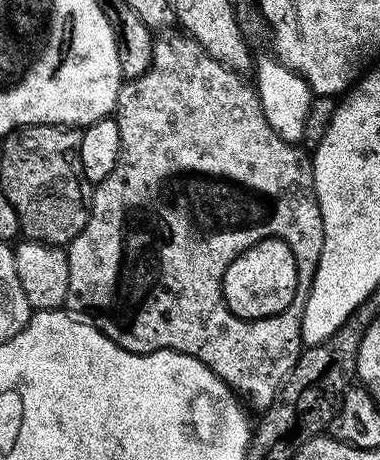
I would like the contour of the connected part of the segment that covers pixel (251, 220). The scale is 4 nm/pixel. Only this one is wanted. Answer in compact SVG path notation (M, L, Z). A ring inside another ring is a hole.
M178 34L179 36L163 36L155 40L153 46L153 62L149 66L149 70L145 74L141 74L141 78L136 80L128 80L124 83L123 87L119 89L119 103L113 113L113 119L117 122L117 130L121 130L121 150L117 154L117 166L113 170L113 174L109 174L109 178L105 178L101 183L94 185L93 191L89 196L89 207L91 213L85 222L85 230L81 230L81 234L77 234L77 238L73 238L73 242L66 245L65 251L67 254L67 261L69 262L69 294L67 295L66 307L72 313L82 314L89 323L92 324L97 330L101 330L108 336L117 346L121 346L130 352L156 352L157 350L173 350L181 354L189 354L195 356L205 366L209 366L209 370L213 370L213 374L217 374L224 380L230 388L240 397L245 398L246 403L252 409L259 408L258 410L270 409L271 403L279 396L279 392L283 389L283 383L291 377L291 371L297 366L299 356L304 350L303 342L303 307L309 298L309 290L311 283L315 277L317 270L317 262L321 262L321 246L325 242L325 230L323 229L323 219L321 218L321 210L317 202L317 194L315 193L315 166L312 157L299 144L290 144L285 142L285 138L281 138L273 130L273 126L269 126L269 122L265 122L265 114L259 105L259 95L255 92L254 87L250 83L247 84L240 73L234 72L226 68L221 62L217 62L217 58L213 58L209 54L205 54L205 50L197 43L192 36L186 34ZM275 237L286 242L293 252L293 258L296 259L296 290L295 296L292 299L291 305L287 309L281 310L275 316L263 317L260 320L246 320L243 317L238 317L237 314L230 312L229 306L226 305L225 298L222 292L222 279L225 278L225 270L235 258L237 258L243 251L249 250L255 243L261 242L263 239Z

